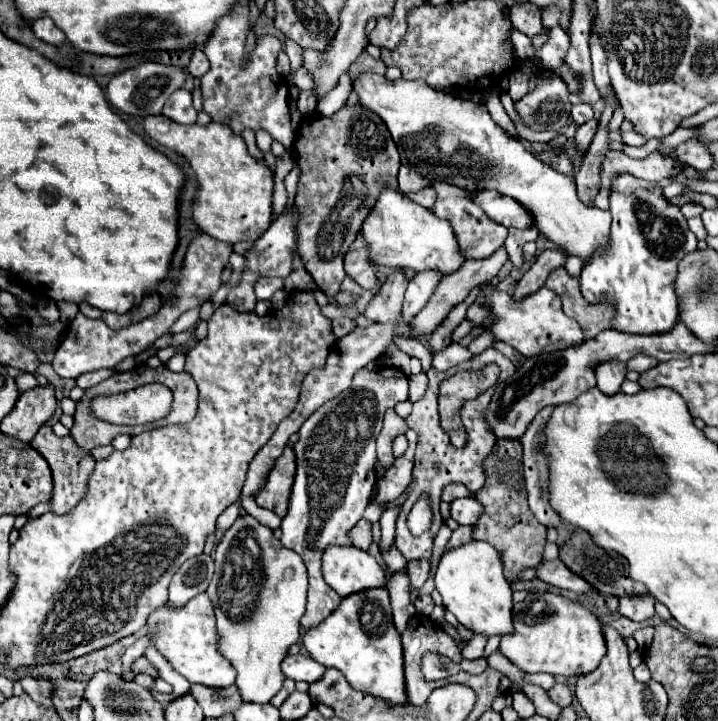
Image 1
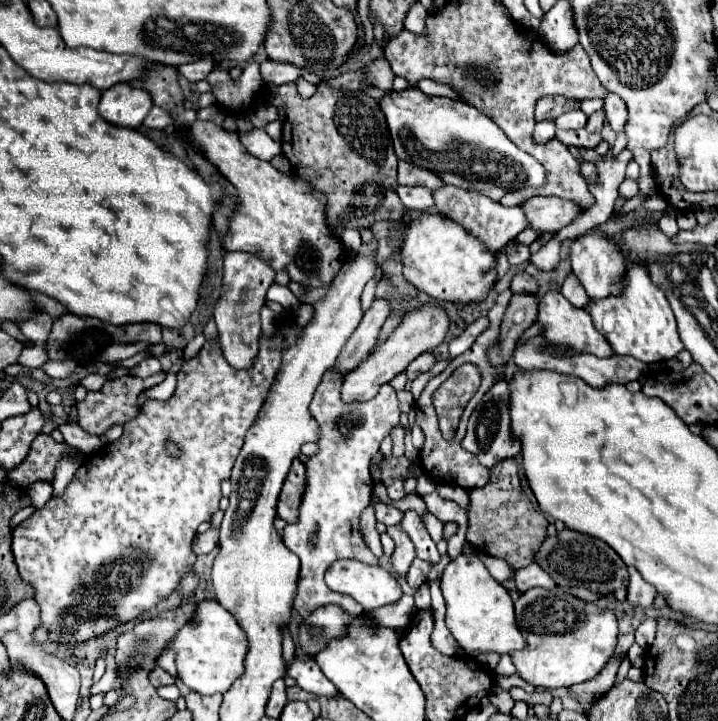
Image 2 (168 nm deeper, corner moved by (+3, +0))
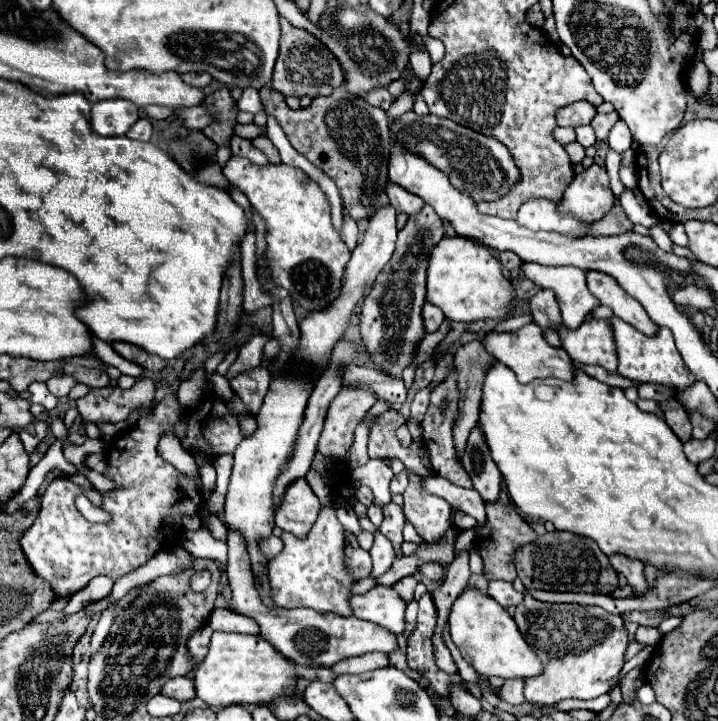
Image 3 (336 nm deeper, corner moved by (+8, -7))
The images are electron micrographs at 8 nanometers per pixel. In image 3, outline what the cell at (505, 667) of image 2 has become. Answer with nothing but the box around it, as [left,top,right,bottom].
[498,679,525,705]

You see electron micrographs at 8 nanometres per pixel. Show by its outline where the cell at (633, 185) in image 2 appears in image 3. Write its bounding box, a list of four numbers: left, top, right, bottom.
[558,165,612,223]

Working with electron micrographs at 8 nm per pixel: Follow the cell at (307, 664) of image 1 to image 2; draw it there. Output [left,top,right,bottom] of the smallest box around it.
[287,658,339,696]

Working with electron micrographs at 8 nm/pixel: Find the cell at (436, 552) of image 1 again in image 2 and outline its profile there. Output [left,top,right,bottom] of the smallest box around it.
[421,512,443,540]

